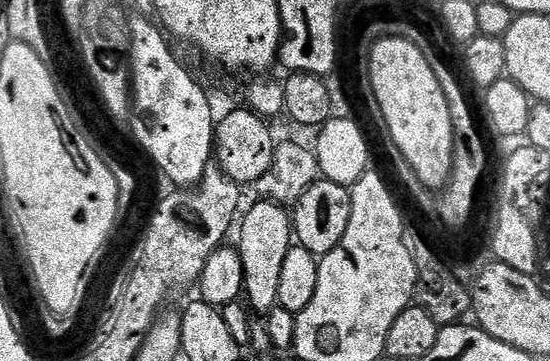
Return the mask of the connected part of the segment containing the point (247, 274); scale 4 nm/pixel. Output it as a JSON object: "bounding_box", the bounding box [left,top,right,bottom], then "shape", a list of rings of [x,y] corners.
{"bounding_box":[239,198,295,314],"shape":[[[261,198],[258,204],[244,209],[241,220],[241,244],[239,251],[243,262],[243,282],[245,291],[243,300],[254,313],[267,314],[278,307],[279,282],[283,271],[283,262],[290,248],[295,244],[295,233],[290,213],[282,205],[271,199]]]}

